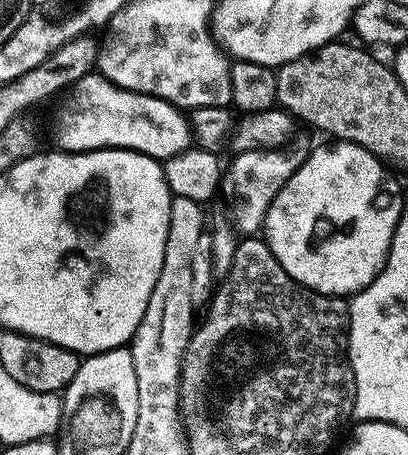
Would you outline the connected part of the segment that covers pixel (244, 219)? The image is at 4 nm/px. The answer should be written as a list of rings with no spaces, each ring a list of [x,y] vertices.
[[[295,148],[254,149],[244,153],[235,153],[232,161],[226,162],[221,186],[221,201],[223,197],[224,203],[227,204],[228,218],[226,217],[226,220],[236,234],[255,235],[262,230],[269,207],[273,199],[277,199],[277,191],[281,191],[281,187],[285,187],[293,171],[301,167],[305,153],[304,150]]]

